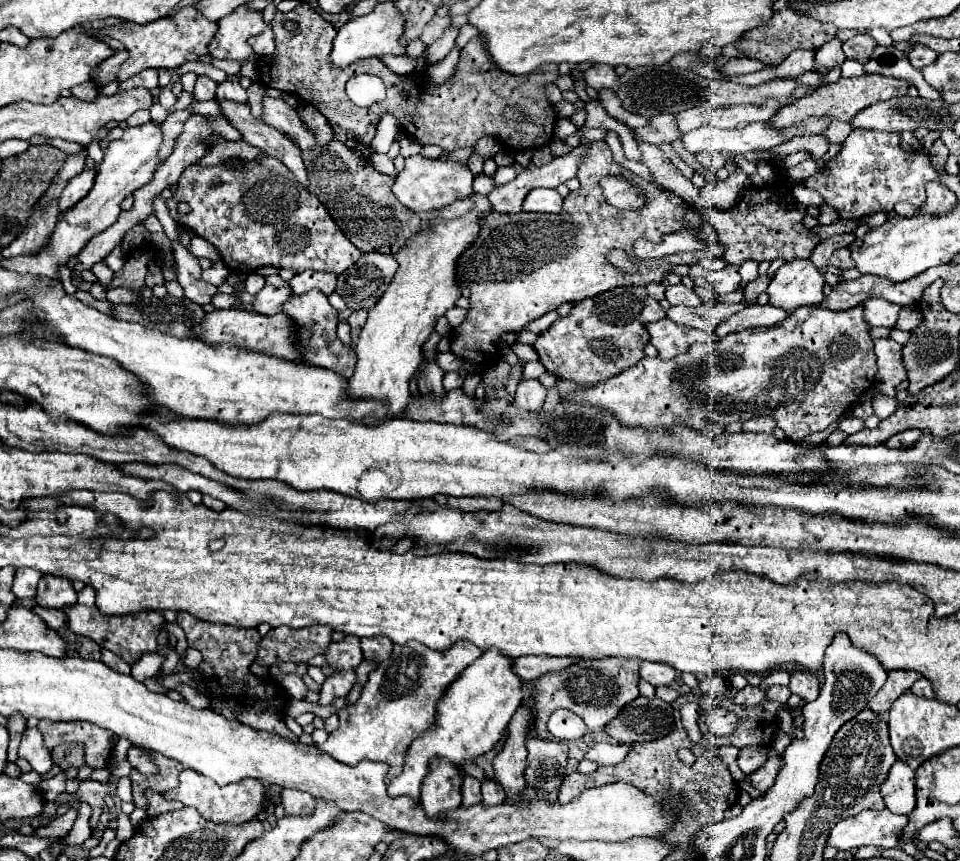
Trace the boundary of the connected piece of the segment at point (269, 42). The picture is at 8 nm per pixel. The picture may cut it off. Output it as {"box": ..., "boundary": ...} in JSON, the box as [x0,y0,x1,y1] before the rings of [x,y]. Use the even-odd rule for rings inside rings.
{"box":[248,27,276,55],"boundary":[[[266,27],[264,33],[260,33],[260,35],[256,35],[256,37],[250,37],[248,43],[250,43],[250,47],[254,49],[254,53],[258,53],[258,55],[272,55],[274,49],[276,49],[272,27]]]}

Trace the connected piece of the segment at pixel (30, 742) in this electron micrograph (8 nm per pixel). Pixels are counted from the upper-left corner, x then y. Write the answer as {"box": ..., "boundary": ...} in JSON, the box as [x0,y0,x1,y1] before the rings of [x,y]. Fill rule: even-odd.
{"box":[18,727,52,773],"boundary":[[[36,727],[32,729],[26,729],[22,733],[22,743],[20,743],[20,749],[18,749],[18,755],[24,757],[32,769],[36,773],[48,773],[50,765],[52,765],[52,757],[50,757],[50,751],[44,749],[44,741],[42,741],[42,735]]]}

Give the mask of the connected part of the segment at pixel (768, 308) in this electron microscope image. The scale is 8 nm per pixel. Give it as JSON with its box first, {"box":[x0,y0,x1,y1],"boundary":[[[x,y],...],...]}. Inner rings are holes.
{"box":[714,305,788,339],"boundary":[[[748,305],[744,311],[724,319],[724,323],[720,327],[716,327],[714,335],[718,339],[722,339],[724,335],[728,335],[732,331],[744,331],[744,329],[752,329],[752,327],[758,327],[758,325],[770,327],[770,325],[780,323],[786,317],[788,317],[786,311],[772,307],[772,305]]]}

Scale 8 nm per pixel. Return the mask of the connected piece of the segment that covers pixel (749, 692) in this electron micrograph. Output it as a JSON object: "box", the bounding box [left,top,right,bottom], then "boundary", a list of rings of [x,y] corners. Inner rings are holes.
{"box":[734,685,764,707],"boundary":[[[746,685],[742,691],[736,693],[734,697],[734,703],[740,705],[740,707],[754,707],[758,705],[760,701],[764,701],[764,691],[760,691],[758,687],[752,687],[752,685]]]}

